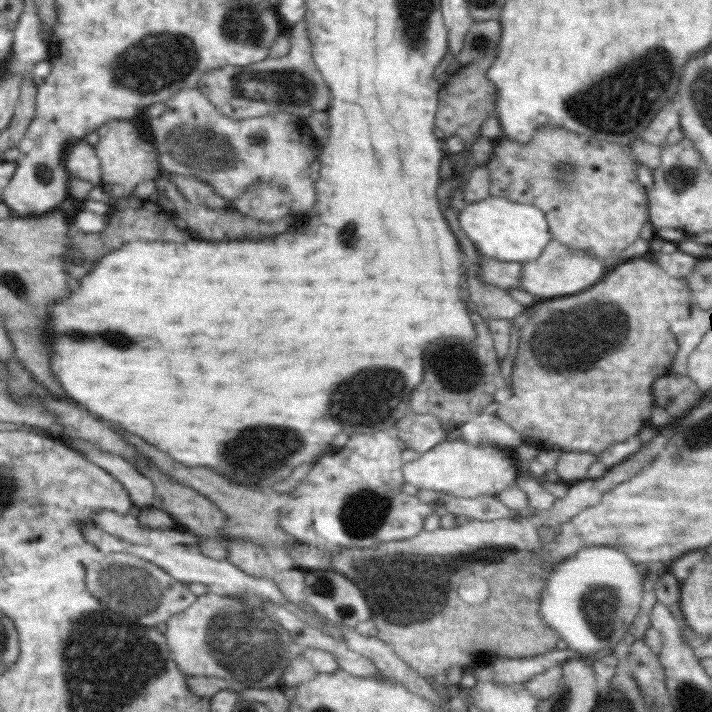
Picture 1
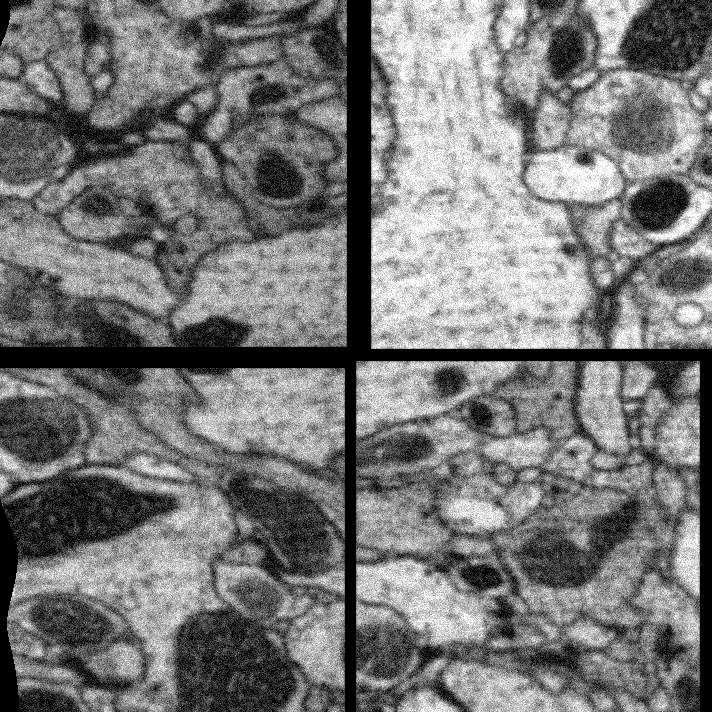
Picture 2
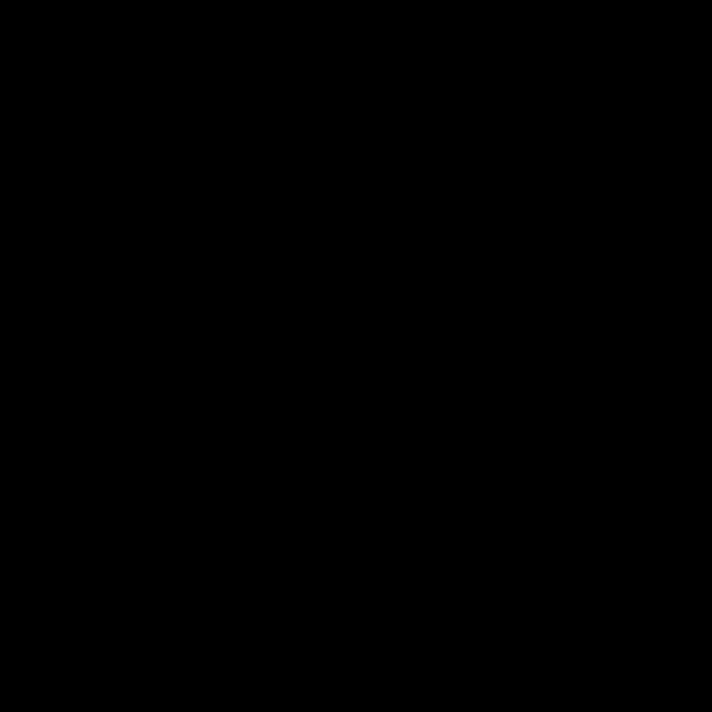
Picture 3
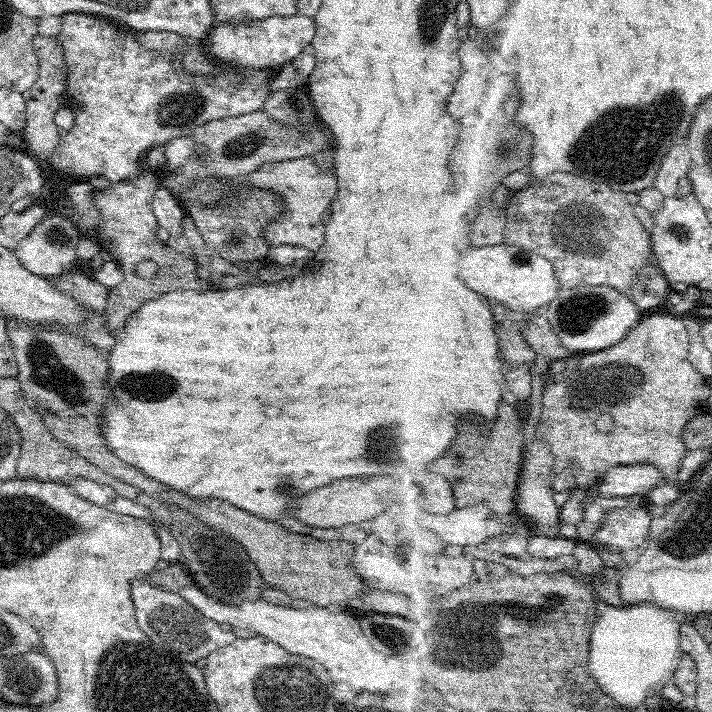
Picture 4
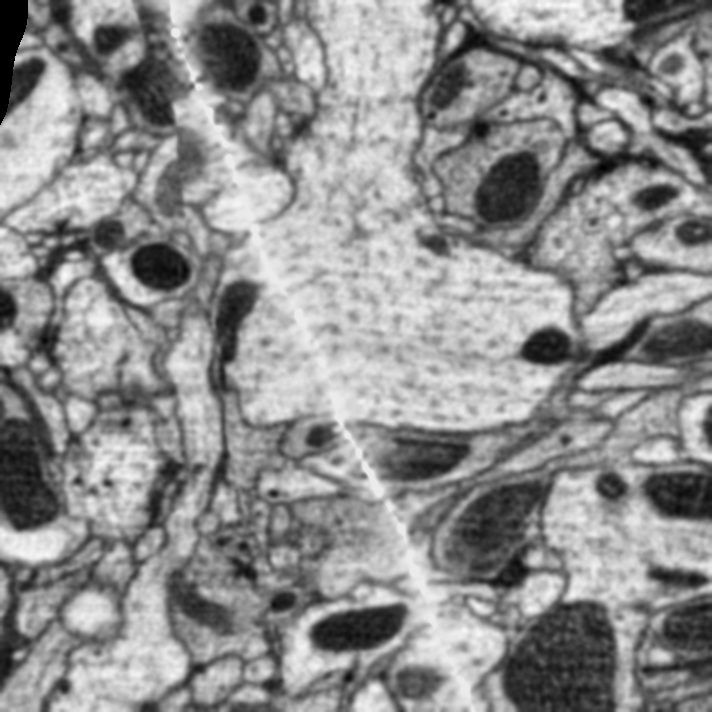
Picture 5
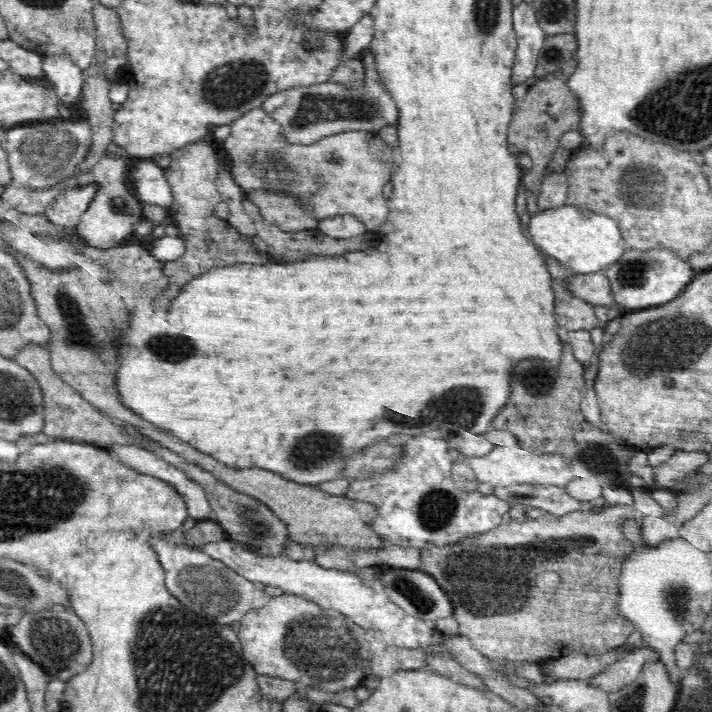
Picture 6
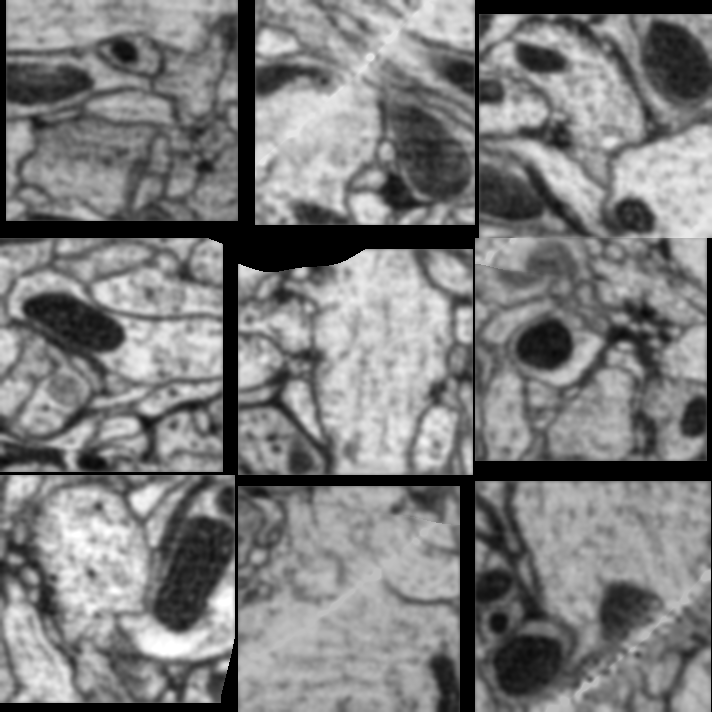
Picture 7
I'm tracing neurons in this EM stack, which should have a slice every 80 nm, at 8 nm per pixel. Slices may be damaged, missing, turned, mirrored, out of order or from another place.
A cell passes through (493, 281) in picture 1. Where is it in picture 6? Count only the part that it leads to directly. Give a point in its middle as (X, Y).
(594, 289)

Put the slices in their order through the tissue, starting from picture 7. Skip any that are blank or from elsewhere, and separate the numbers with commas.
7, 5, 2, 4, 6, 1

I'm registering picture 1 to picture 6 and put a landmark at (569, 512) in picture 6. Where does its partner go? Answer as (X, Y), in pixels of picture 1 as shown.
(496, 520)

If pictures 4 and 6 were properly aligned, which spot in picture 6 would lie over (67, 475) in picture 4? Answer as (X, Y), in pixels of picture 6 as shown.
(97, 436)

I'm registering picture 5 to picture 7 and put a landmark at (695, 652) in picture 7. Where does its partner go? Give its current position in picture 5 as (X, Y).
(61, 60)

